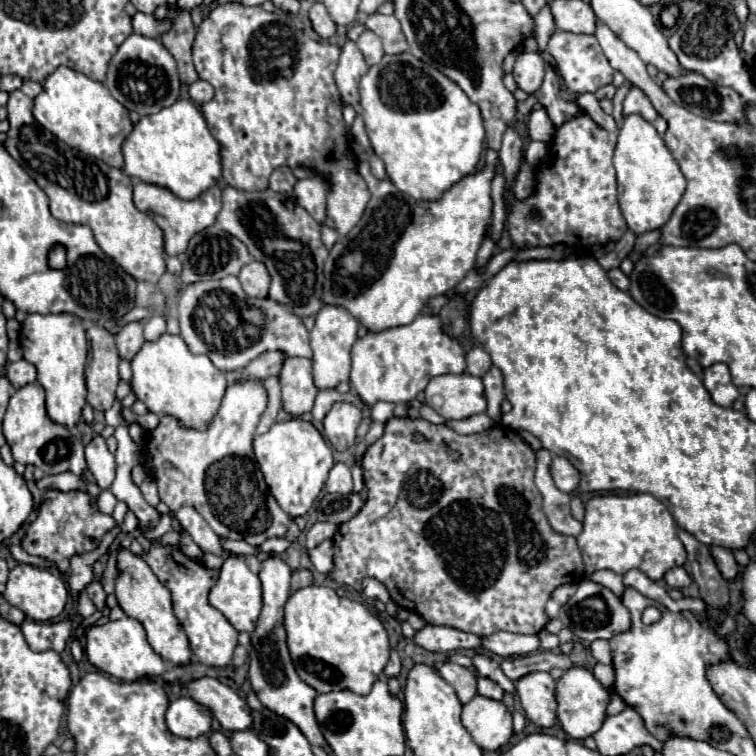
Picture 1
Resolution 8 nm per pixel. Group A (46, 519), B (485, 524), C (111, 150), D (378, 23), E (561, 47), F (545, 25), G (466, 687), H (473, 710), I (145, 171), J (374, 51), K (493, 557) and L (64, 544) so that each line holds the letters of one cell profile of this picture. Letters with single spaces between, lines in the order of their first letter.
A L
B K
C
D
E
F
G
H
I
J

